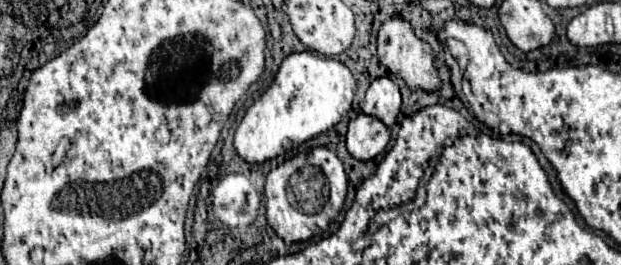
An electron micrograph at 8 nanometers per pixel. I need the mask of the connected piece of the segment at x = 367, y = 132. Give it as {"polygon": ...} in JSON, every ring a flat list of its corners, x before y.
{"polygon":[[359,113,349,121,347,149,359,161,371,161,385,151,389,143,389,129,375,117]]}

